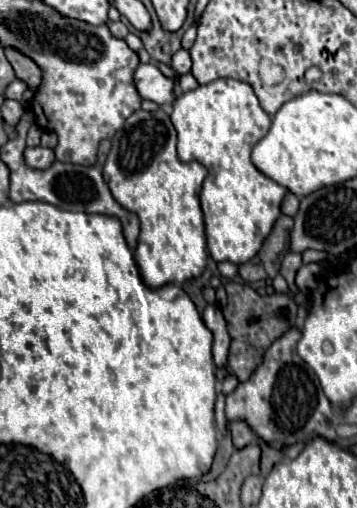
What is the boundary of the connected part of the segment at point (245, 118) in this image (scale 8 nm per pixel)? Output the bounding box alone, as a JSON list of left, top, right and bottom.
[170,79,288,265]

